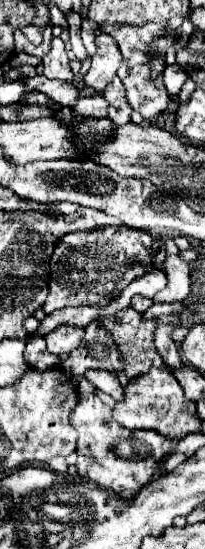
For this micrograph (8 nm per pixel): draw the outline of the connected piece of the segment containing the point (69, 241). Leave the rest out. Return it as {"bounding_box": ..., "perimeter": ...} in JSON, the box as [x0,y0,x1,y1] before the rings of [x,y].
{"bounding_box":[44,226,154,314],"perimeter":[[[122,226],[118,228],[102,228],[92,232],[74,232],[66,234],[58,248],[54,250],[52,278],[50,278],[50,294],[44,304],[44,310],[52,314],[64,306],[92,306],[92,304],[108,304],[114,300],[112,290],[114,284],[126,272],[130,258],[136,256],[142,264],[148,264],[148,252],[152,248],[154,238],[146,232],[138,232]]]}

